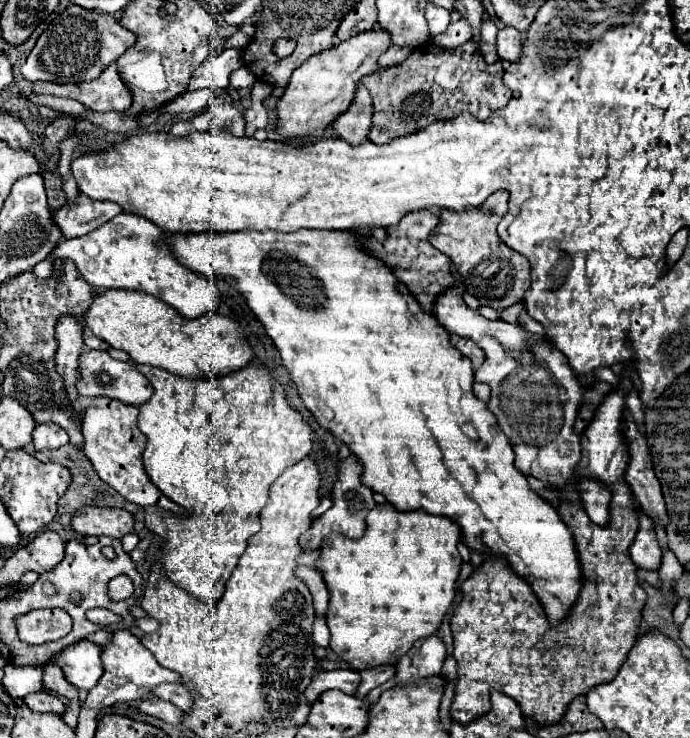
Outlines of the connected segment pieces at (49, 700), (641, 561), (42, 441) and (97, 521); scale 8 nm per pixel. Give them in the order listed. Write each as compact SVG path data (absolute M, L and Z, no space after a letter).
M31 693L25 697L25 703L35 713L59 713L61 715L65 711L65 705L61 703L61 699L51 693Z
M641 513L641 525L637 529L637 537L631 545L631 559L637 567L655 571L661 565L661 547L655 537L653 521L645 513Z
M41 423L35 427L33 431L33 445L35 449L53 449L53 447L61 447L69 443L69 437L67 433L55 425L55 423Z
M81 507L71 517L71 529L81 535L107 535L121 539L133 533L133 515L125 509L111 507Z

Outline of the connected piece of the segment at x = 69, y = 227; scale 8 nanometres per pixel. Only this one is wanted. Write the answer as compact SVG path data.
M79 193L75 201L57 209L53 219L61 227L65 239L71 239L95 231L121 211L123 209L113 201L89 201L89 197L81 197Z

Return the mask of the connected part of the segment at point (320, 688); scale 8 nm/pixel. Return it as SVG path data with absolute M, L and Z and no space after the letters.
M335 669L335 671L321 671L313 677L309 687L305 689L305 697L313 703L323 691L327 689L339 689L347 695L355 695L357 687L361 683L361 677L353 669Z

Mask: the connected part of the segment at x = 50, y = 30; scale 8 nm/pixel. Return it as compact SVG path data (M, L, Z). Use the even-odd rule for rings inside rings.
M69 5L57 19L41 33L37 45L21 67L21 75L35 81L51 83L81 83L91 81L105 71L105 65L117 61L129 45L135 43L135 35L123 29L111 15L87 11L77 5Z

